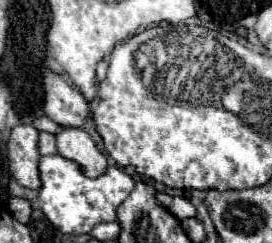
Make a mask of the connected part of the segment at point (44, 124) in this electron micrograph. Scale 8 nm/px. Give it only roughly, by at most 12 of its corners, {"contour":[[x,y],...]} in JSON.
{"contour":[[38,116],[32,124],[36,130],[50,134],[60,132],[60,126],[48,116]]}

